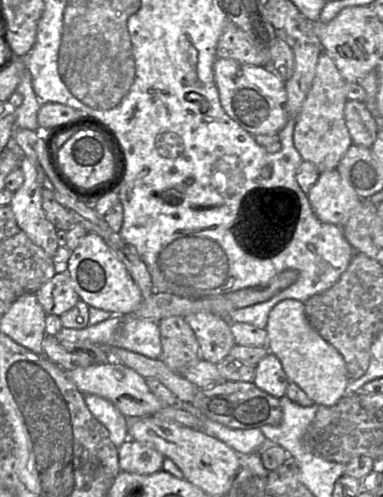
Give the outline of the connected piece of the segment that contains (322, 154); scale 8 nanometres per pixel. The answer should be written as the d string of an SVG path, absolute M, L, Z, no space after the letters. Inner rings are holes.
M322 52L311 89L295 119L293 133L294 146L302 159L314 164L320 173L336 169L343 155L353 144L344 115L347 100L346 81L331 57Z

